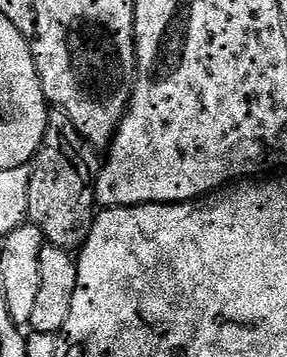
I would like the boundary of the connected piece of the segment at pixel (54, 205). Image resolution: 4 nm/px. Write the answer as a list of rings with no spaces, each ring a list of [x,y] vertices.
[[[49,108],[44,138],[34,158],[30,179],[30,211],[28,220],[42,231],[45,242],[69,251],[83,249],[92,225],[96,222],[96,175],[102,157],[97,146],[80,134],[66,111]]]

